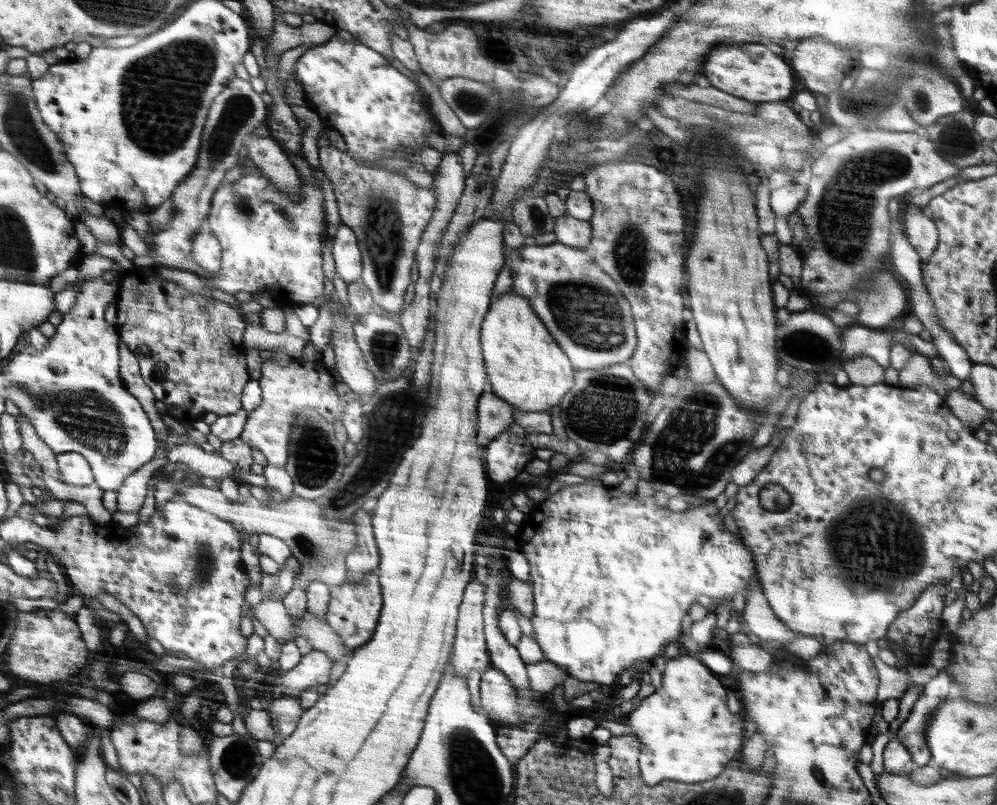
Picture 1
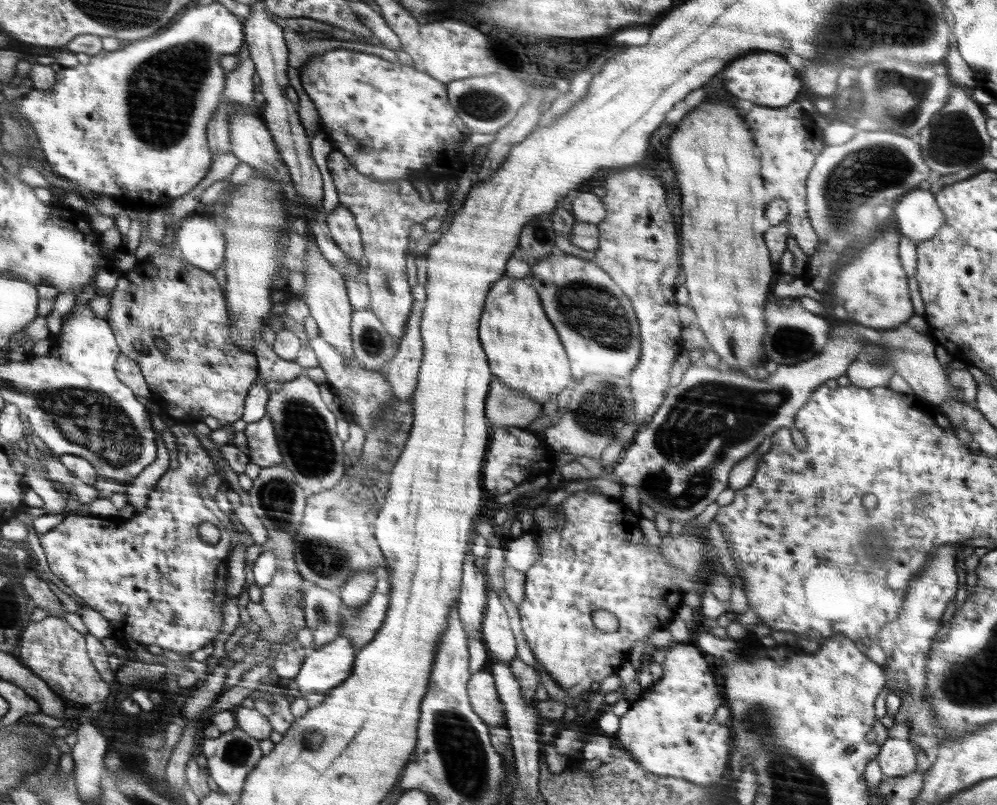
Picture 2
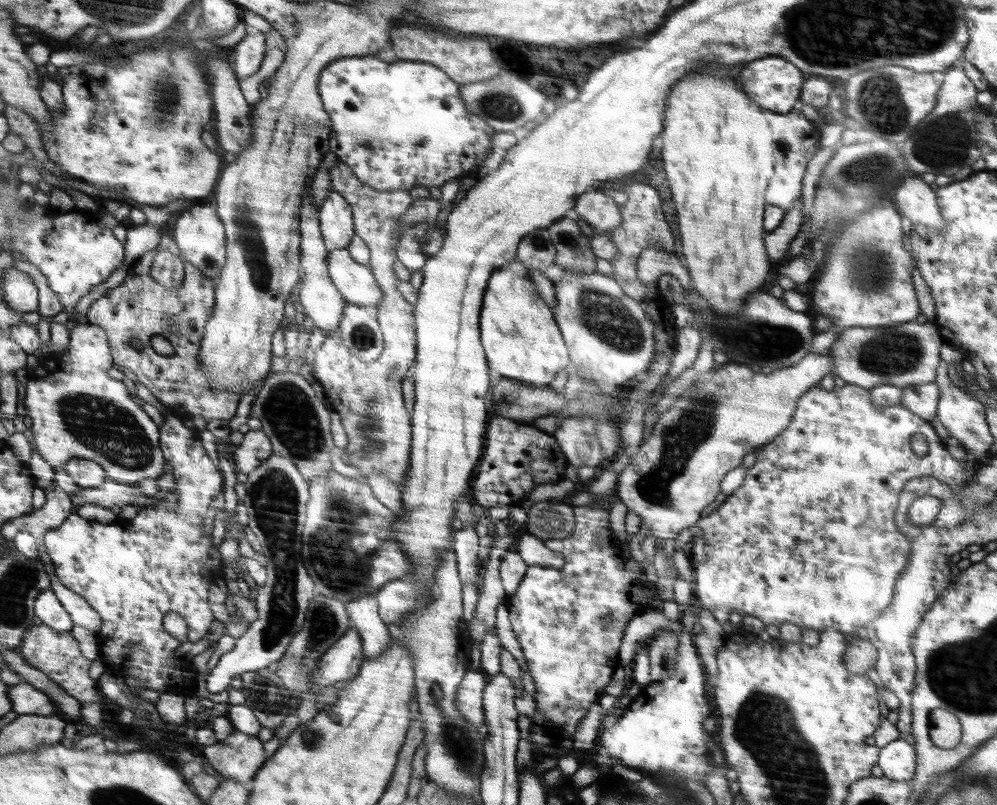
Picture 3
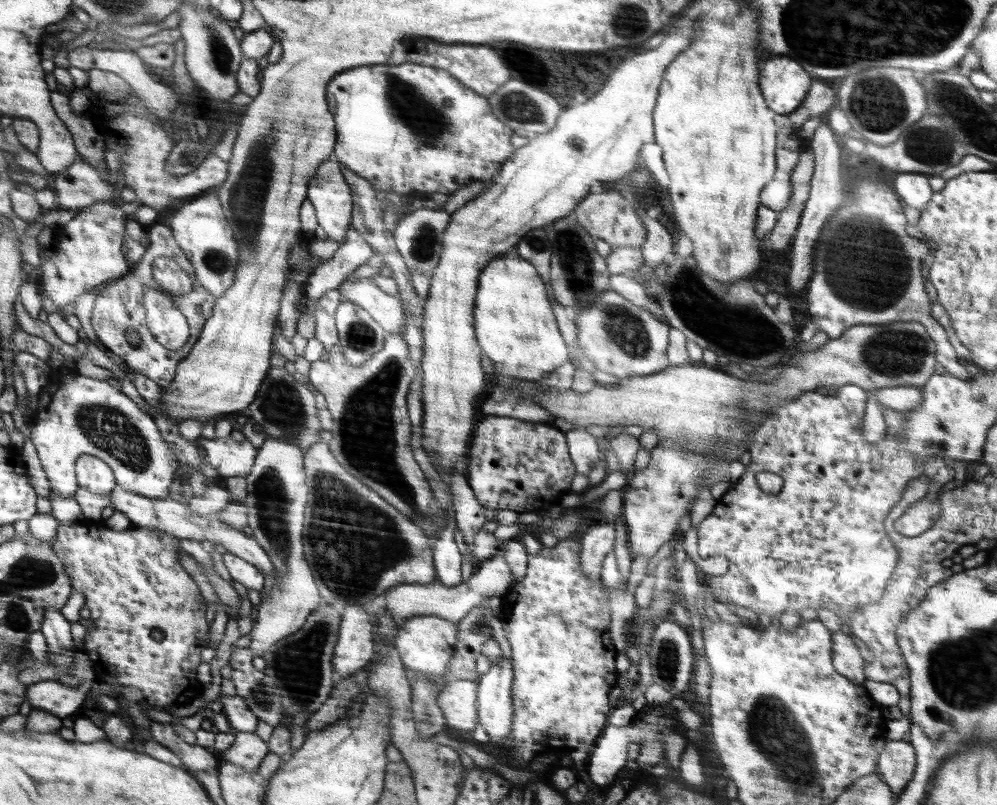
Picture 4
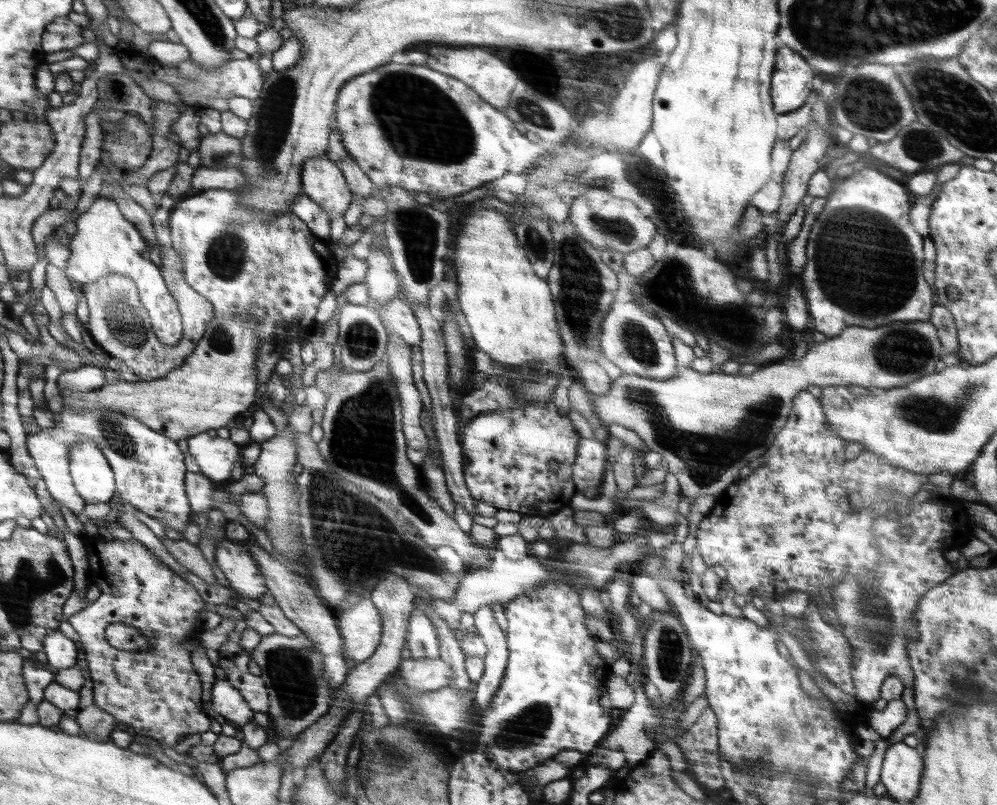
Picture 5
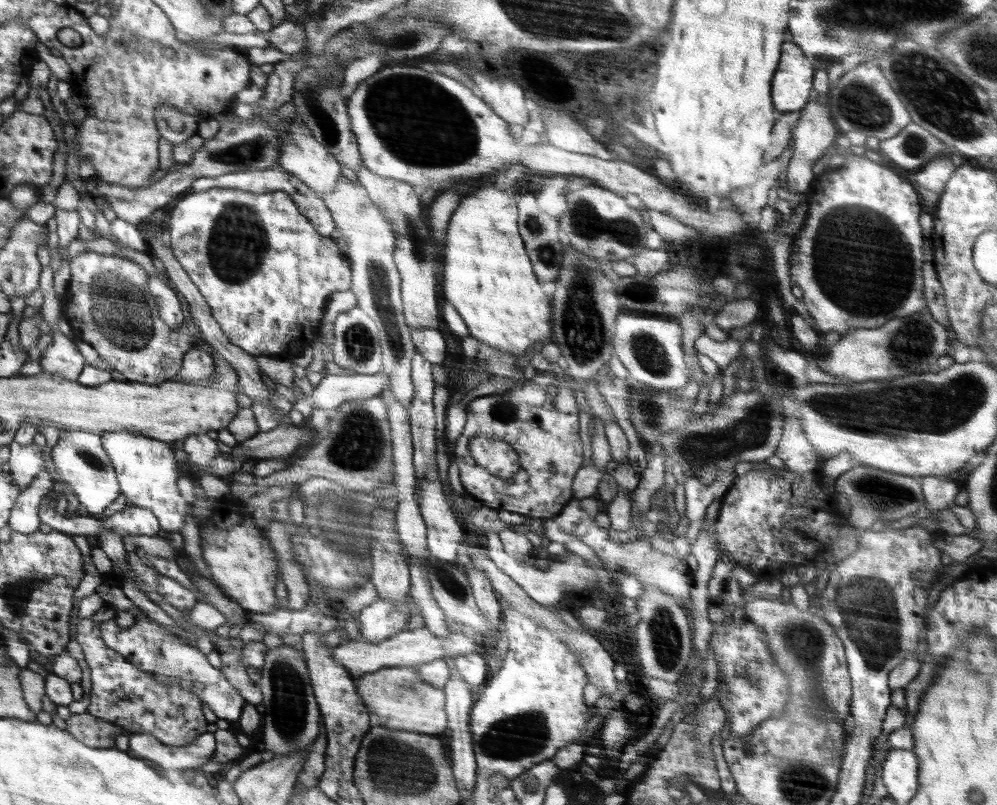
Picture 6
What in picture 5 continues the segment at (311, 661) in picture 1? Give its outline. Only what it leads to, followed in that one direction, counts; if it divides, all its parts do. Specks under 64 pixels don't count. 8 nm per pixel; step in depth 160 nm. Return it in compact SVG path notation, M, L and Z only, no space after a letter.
M370 597L361 598L354 608L339 611L337 619L348 659L356 665L371 659L383 636L383 620L376 604Z

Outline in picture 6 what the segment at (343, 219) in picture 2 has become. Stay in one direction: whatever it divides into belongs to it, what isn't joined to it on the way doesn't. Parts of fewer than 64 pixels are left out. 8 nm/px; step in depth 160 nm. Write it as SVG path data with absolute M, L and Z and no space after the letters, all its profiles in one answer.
M298 120L296 123L289 124L287 132L289 137L281 146L279 166L294 176L300 177L304 184L313 188L318 194L332 192L341 175L341 164L312 136L309 129L302 123L298 123Z

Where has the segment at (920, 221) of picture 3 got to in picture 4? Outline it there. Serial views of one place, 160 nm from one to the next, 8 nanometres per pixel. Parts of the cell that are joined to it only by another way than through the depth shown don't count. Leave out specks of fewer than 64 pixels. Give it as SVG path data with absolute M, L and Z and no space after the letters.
M910 172L898 174L893 189L904 205L917 208L921 212L928 206L934 193L928 183L928 176L910 174Z

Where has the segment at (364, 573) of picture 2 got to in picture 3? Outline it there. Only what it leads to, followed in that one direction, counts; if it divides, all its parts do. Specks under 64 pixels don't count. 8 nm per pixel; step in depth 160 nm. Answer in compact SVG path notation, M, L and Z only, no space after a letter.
M374 594L351 600L346 604L347 613L351 620L351 626L356 628L363 641L363 657L374 659L382 655L391 646L389 624L384 622L379 615L379 601Z

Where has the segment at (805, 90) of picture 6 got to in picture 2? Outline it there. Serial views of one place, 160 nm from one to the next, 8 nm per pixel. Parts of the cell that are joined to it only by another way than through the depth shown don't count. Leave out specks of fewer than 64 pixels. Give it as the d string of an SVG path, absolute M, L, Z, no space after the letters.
M760 52L760 54L748 54L744 58L734 60L726 70L724 70L724 84L726 88L744 100L750 100L758 106L770 106L770 108L780 108L788 106L800 92L802 75L792 68L785 58L780 58L778 54L772 52Z

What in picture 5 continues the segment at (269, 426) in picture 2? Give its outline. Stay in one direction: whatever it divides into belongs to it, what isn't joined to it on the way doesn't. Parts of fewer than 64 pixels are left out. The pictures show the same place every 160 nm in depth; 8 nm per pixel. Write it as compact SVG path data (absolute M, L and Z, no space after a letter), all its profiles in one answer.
M204 432L187 441L189 454L200 466L199 472L215 482L226 480L240 460L240 448L229 439L212 438Z

